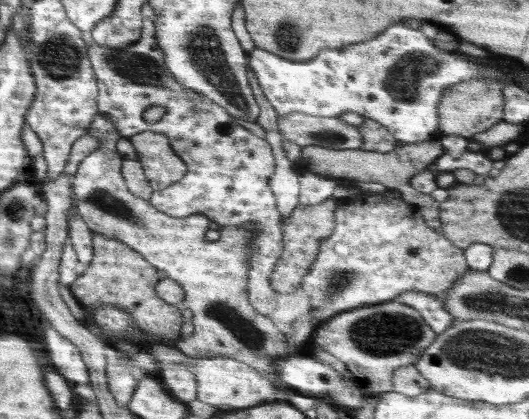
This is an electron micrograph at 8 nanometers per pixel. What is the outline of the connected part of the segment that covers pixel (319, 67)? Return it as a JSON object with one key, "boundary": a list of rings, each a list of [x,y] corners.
{"boundary":[[[393,24],[391,28],[387,28],[373,40],[351,44],[341,50],[319,52],[319,56],[311,60],[286,60],[257,47],[248,53],[247,57],[249,68],[255,72],[259,88],[279,117],[290,115],[292,112],[304,112],[313,116],[338,118],[341,112],[357,112],[363,118],[367,117],[382,124],[399,143],[407,145],[440,137],[437,134],[439,130],[438,106],[446,88],[472,78],[492,78],[501,81],[502,84],[505,79],[513,81],[501,70],[477,64],[471,58],[467,58],[467,50],[455,52],[437,47],[433,40],[423,36],[423,32],[419,32],[417,28],[411,28],[405,24]]]}

